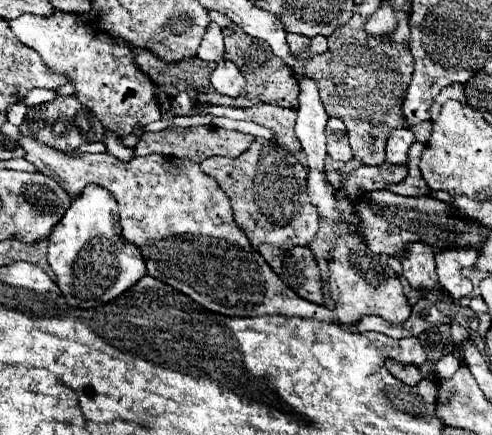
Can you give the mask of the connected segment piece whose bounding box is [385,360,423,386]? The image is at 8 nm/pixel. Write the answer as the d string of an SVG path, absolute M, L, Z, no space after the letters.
M387 360L385 366L393 376L397 376L401 382L405 382L409 386L417 386L423 380L417 366L405 366L405 364L399 364L399 362L393 362L393 360Z

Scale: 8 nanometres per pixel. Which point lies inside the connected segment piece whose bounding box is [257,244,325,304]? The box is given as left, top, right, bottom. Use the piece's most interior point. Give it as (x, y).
(298, 268)

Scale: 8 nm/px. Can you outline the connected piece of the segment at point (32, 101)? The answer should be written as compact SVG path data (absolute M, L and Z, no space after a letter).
M37 88L37 90L31 90L27 96L25 96L25 104L27 106L35 106L35 104L43 104L43 102L51 102L53 98L57 98L55 90L43 90L43 88Z

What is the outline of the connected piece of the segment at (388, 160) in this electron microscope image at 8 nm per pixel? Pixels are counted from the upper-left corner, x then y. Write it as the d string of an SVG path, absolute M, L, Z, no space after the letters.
M407 128L393 130L393 134L387 138L387 146L385 146L385 164L391 164L391 166L405 164L409 146L413 142L415 142L415 136L411 130L407 130Z

